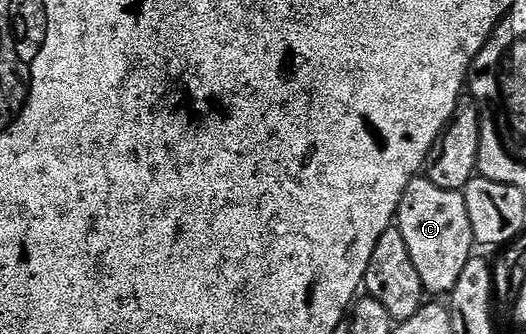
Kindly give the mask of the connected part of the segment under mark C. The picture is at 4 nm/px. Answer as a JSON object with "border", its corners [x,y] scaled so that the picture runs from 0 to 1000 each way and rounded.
{"border":[[[791,530],[776,566],[768,566],[768,590],[760,590],[753,677],[768,698],[783,793],[791,793],[791,817],[798,817],[804,874],[817,880],[819,871],[825,889],[854,886],[905,749],[897,662],[890,662],[890,614],[882,614],[878,572],[837,566],[837,554],[821,554],[817,536]]]}

